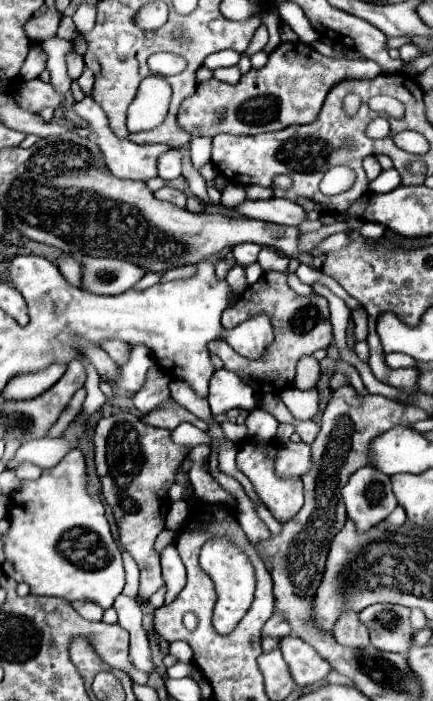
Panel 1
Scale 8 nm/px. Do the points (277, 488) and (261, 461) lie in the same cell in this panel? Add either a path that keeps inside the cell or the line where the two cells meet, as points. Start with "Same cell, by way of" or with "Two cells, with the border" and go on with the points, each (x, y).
Same cell, by way of (266, 477)

